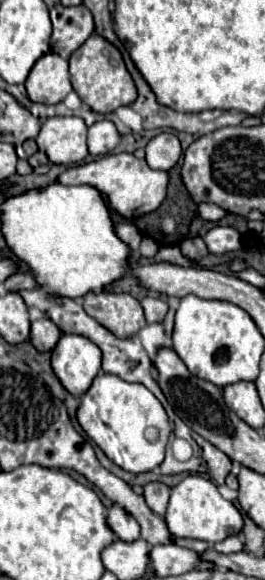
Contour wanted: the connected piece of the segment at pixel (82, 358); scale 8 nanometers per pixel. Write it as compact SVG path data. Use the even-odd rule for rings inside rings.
M65 333L53 349L51 367L63 387L81 397L101 369L101 349L87 337Z

